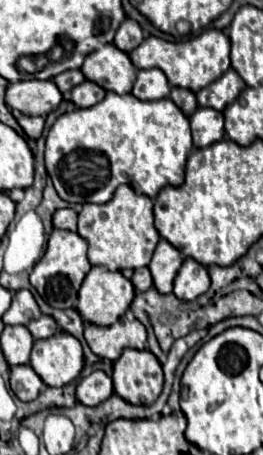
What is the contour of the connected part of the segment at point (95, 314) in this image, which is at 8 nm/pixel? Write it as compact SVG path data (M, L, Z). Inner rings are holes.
M92 267L78 293L78 311L82 319L94 325L112 325L118 321L134 299L132 281L120 271Z

